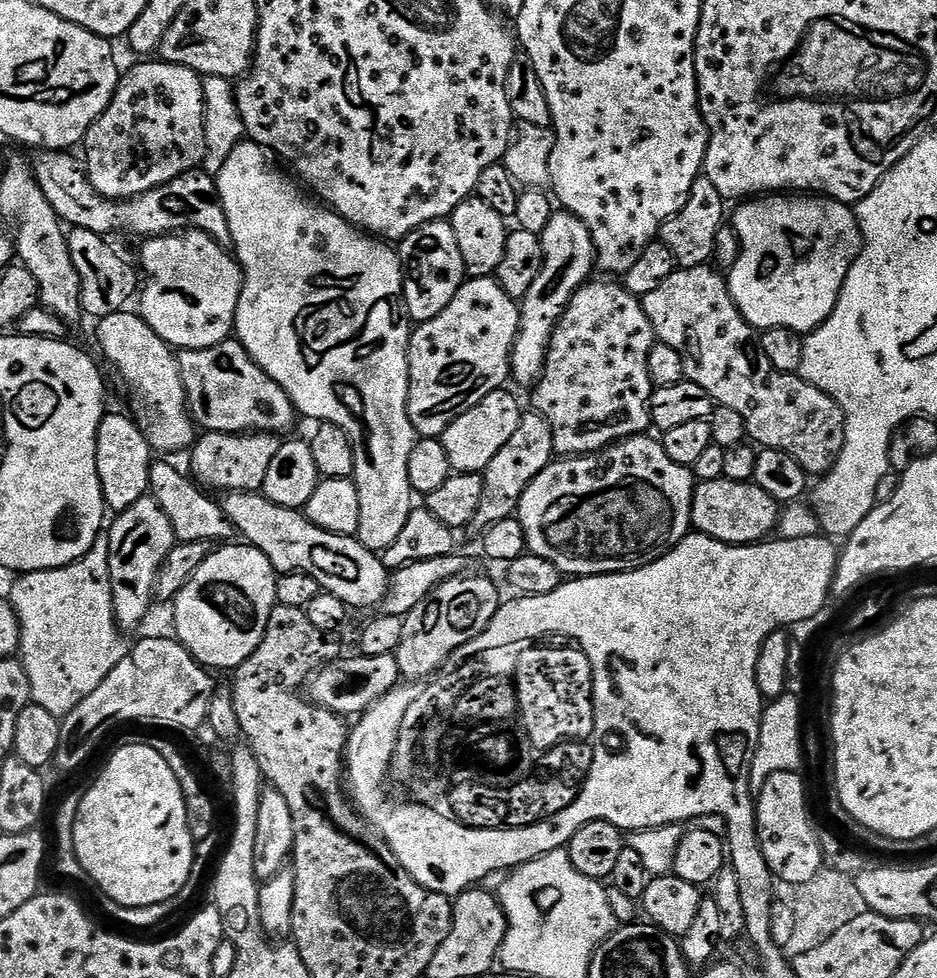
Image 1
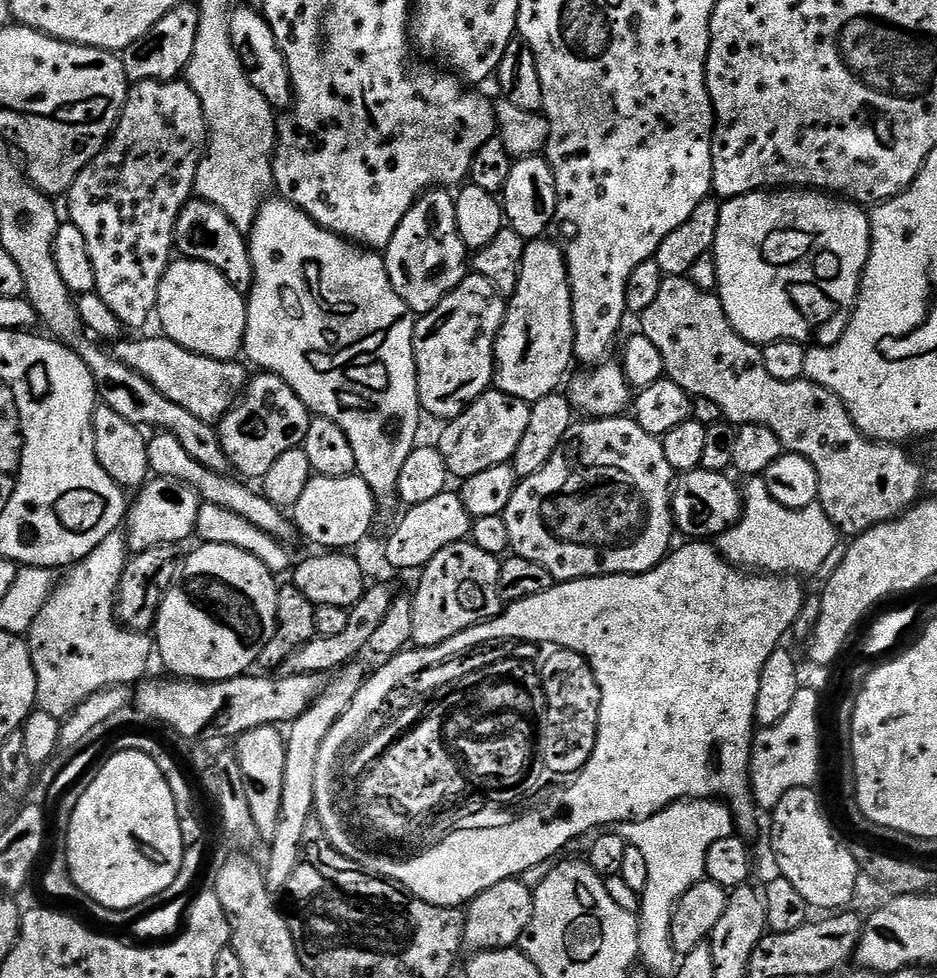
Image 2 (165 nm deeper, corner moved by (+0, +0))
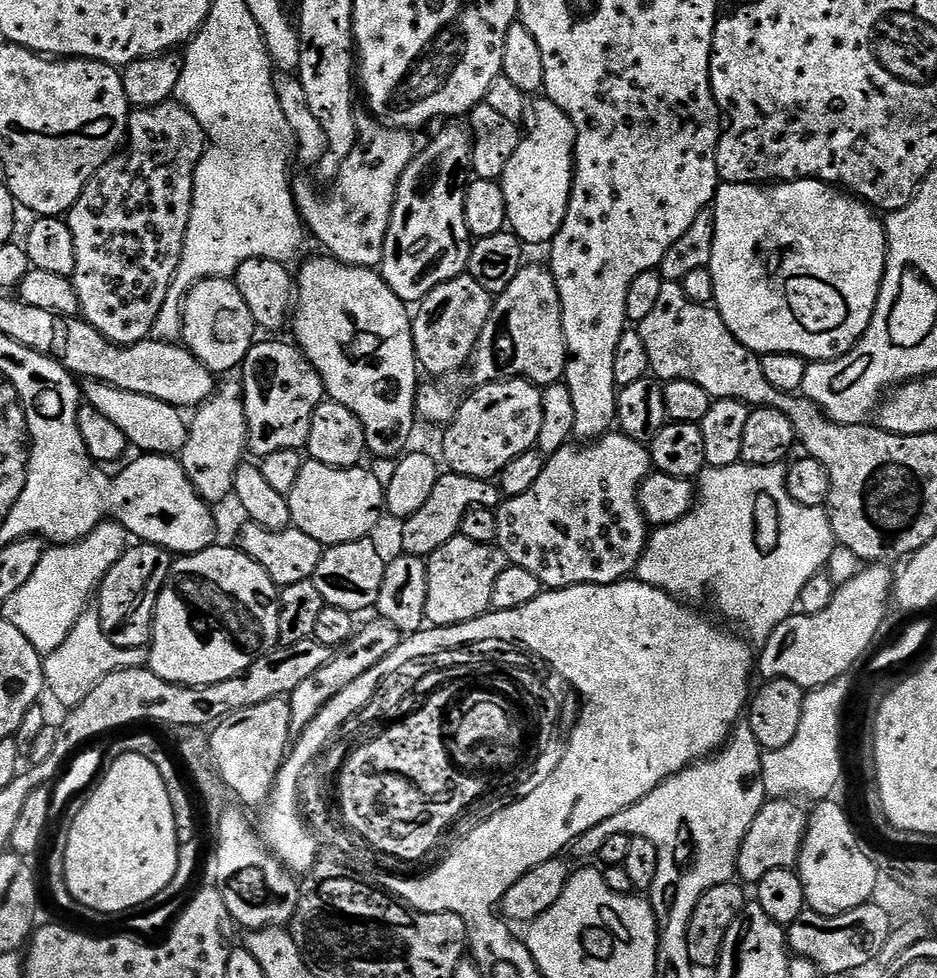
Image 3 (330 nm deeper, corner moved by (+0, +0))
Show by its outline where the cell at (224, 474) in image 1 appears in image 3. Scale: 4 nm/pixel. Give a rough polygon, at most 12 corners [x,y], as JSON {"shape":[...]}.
{"shape":[[257,339],[242,365],[247,451],[308,443],[325,399],[295,343]]}

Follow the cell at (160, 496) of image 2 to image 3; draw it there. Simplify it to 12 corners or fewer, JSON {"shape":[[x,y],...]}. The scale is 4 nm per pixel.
{"shape":[[244,386],[195,409],[180,465],[209,506],[232,496],[245,459]]}

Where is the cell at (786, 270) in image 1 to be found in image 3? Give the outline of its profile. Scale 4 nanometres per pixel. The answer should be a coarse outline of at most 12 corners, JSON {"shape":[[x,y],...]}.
{"shape":[[823,180],[716,190],[714,307],[757,354],[866,334],[884,220]]}

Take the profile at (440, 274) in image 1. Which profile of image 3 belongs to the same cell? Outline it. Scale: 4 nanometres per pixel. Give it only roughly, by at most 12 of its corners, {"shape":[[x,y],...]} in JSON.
{"shape":[[472,138],[400,175],[382,275],[405,302],[465,275]]}

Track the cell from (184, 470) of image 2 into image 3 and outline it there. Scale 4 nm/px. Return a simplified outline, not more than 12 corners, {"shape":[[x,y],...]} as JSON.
{"shape":[[97,380],[82,396],[133,449],[184,449],[189,421],[173,404]]}

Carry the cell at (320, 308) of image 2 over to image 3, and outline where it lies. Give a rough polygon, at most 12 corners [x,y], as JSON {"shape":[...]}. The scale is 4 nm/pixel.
{"shape":[[327,254],[294,276],[294,343],[365,449],[418,424],[409,305]]}

